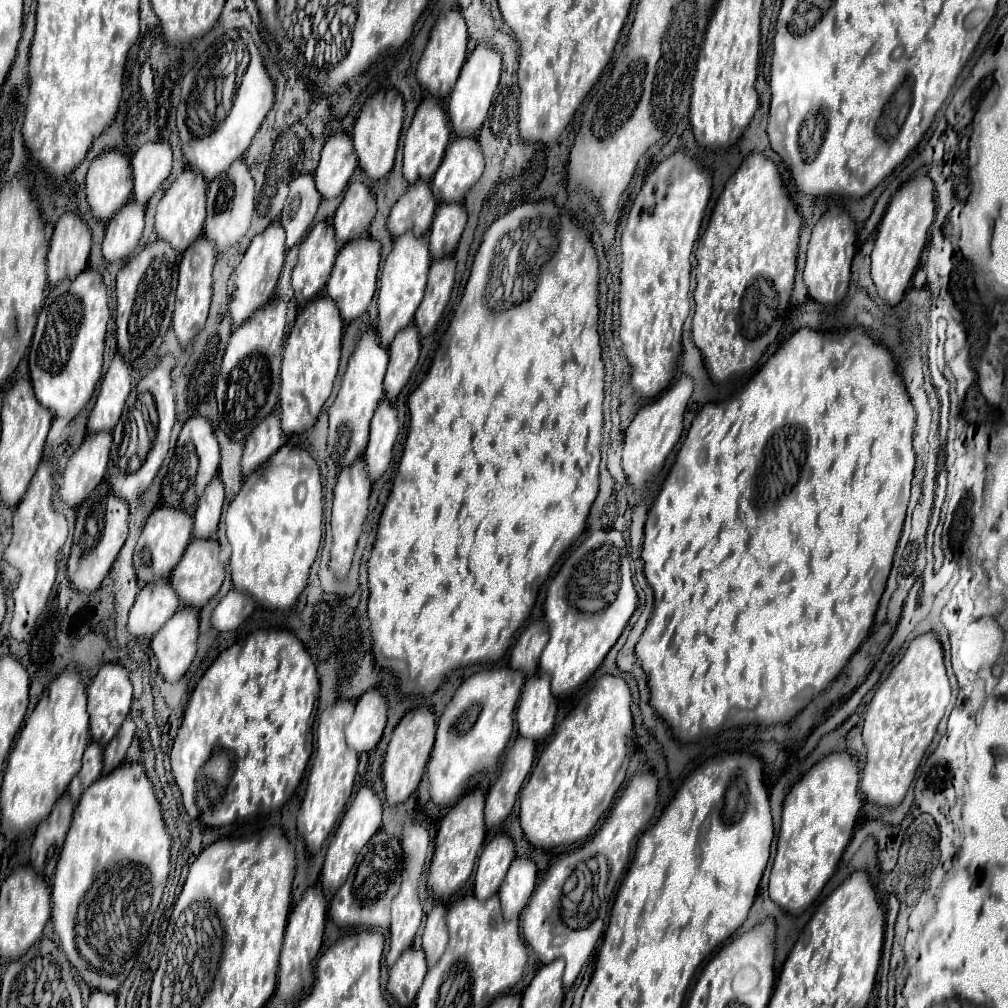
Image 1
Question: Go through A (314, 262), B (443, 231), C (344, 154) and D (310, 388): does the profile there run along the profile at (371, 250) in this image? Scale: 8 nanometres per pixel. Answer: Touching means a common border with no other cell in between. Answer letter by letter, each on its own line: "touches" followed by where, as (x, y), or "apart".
A: touches (331, 269)
B: apart
C: apart
D: touches (336, 305)

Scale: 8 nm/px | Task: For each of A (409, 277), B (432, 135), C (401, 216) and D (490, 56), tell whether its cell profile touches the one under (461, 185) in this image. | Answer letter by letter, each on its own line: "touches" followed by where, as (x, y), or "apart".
A: apart
B: touches (442, 159)
C: touches (433, 193)
D: touches (464, 136)

